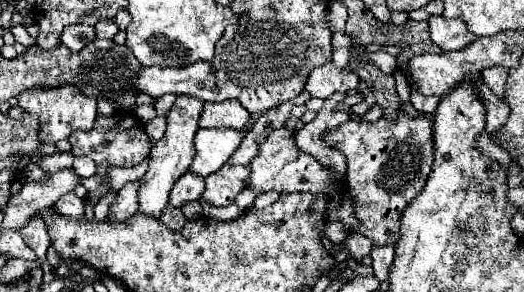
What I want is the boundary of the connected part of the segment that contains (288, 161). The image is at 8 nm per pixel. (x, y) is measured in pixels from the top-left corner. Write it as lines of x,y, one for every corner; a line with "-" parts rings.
287,128
273,130
265,142
259,146
259,154
251,162
251,176
247,182
251,188
257,188
261,192
279,190
285,194
291,192
311,192
311,194
323,194
327,198
327,220
329,222
341,222
347,230
347,234
359,234
359,220
355,216
355,202
351,198
347,180
337,176
331,168
325,168
321,162
317,162
311,154
301,152
295,144
295,136

